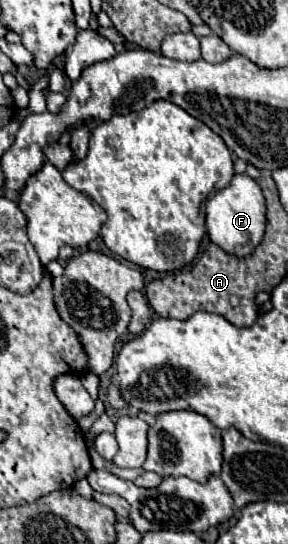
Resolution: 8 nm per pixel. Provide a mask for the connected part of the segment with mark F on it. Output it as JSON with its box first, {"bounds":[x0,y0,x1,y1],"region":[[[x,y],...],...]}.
{"bounds":[206,175,266,257],"region":[[[234,175],[230,185],[218,191],[206,203],[206,231],[212,243],[220,245],[228,255],[248,257],[256,245],[260,245],[266,229],[266,203],[264,195],[254,179],[248,175]]]}

